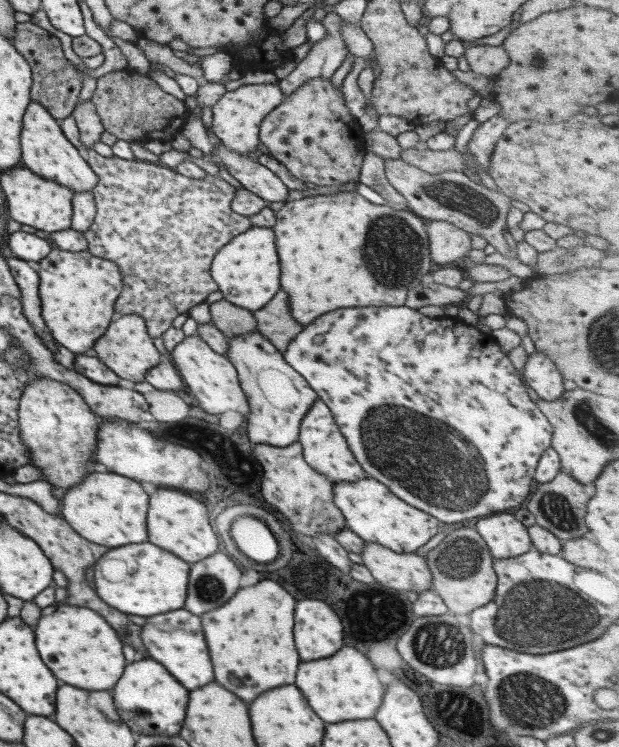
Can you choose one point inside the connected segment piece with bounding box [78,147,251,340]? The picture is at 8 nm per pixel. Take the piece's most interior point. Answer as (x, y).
(162, 232)

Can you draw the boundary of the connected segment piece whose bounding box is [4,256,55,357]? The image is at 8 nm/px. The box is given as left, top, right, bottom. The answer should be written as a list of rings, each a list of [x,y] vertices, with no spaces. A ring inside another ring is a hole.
[[[11,257],[4,258],[6,266],[20,288],[21,296],[19,298],[22,304],[22,311],[25,319],[33,328],[33,334],[43,342],[47,350],[55,357],[55,344],[53,338],[49,336],[49,330],[43,323],[40,315],[40,300],[38,297],[38,274],[27,265],[27,261]]]

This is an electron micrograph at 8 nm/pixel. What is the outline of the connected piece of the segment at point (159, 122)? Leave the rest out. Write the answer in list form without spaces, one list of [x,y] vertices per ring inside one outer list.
[[[133,70],[112,71],[96,78],[90,101],[102,127],[116,140],[171,140],[185,125],[190,114],[184,101],[165,93],[147,74],[133,74]]]

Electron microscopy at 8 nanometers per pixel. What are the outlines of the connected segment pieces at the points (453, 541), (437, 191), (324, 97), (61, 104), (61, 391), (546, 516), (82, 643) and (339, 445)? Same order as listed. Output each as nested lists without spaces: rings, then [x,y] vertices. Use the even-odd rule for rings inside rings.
[[[461,526],[449,530],[437,546],[427,551],[424,559],[432,576],[431,589],[441,597],[449,613],[467,617],[474,608],[487,604],[494,597],[493,558],[475,529]]]
[[[403,159],[384,160],[384,175],[387,182],[406,200],[407,210],[422,219],[445,221],[457,228],[476,234],[491,244],[505,258],[516,258],[503,238],[505,217],[510,207],[510,198],[496,190],[471,181],[463,172],[447,170],[439,174],[427,174]]]
[[[310,78],[305,84],[296,88],[261,120],[258,128],[258,139],[268,154],[280,162],[295,178],[312,182],[316,186],[331,186],[353,182],[358,184],[358,176],[364,157],[364,132],[351,117],[346,107],[342,88],[336,89],[329,79]]]
[[[31,21],[15,23],[14,35],[10,43],[23,56],[32,72],[30,100],[41,103],[49,116],[55,120],[65,119],[72,114],[74,105],[82,85],[82,76],[76,68],[63,57],[61,43],[55,35],[31,23]]]
[[[37,376],[29,380],[29,385],[23,389],[23,393],[18,402],[18,438],[24,448],[29,451],[31,457],[30,464],[36,466],[42,474],[42,480],[48,482],[52,490],[56,492],[57,500],[61,500],[64,494],[79,484],[87,472],[85,468],[93,464],[93,452],[96,446],[97,416],[85,404],[85,401],[65,384],[49,380],[48,378]]]
[[[559,471],[551,480],[533,485],[531,497],[527,500],[525,508],[533,514],[535,525],[545,528],[562,542],[588,535],[584,514],[590,495],[590,489],[584,484]]]
[[[65,604],[43,608],[35,624],[35,648],[55,678],[81,690],[111,688],[125,666],[121,642],[115,630],[89,608],[75,608]]]
[[[315,400],[300,420],[297,441],[302,446],[302,458],[305,463],[314,471],[325,475],[332,483],[350,483],[367,476],[359,463],[355,462],[355,458],[347,448],[346,440],[322,400]]]

